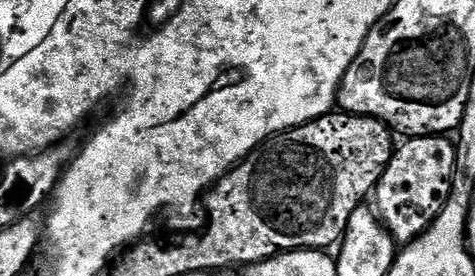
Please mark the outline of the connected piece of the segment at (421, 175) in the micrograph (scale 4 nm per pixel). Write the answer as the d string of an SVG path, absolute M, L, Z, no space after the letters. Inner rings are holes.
M449 136L406 137L390 157L384 175L378 180L378 188L372 194L372 205L382 226L390 232L399 246L414 241L444 211L448 195L452 191L456 171L456 145Z

